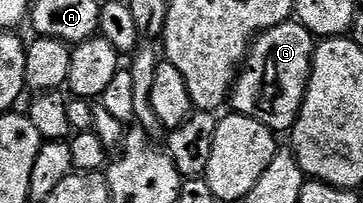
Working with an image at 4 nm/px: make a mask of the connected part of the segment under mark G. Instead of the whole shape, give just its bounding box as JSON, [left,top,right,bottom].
[230,22,314,134]

